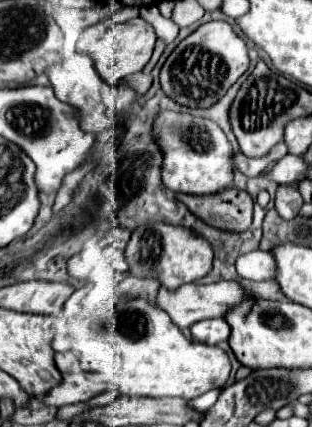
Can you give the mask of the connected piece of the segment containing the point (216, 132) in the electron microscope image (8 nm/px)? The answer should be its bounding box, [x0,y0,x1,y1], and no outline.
[151,110,233,194]

